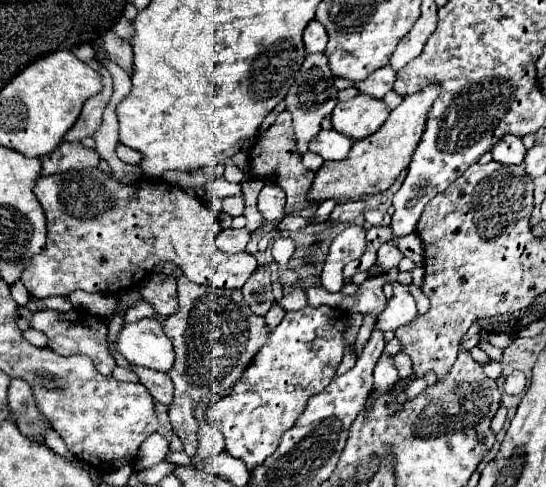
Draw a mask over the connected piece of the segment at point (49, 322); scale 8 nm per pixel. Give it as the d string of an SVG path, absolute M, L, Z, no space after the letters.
M38 310L34 312L30 326L36 330L42 330L48 336L48 348L54 350L56 354L62 356L72 356L72 354L84 354L92 358L96 364L98 372L104 376L110 376L112 370L116 368L116 360L112 352L108 350L108 326L104 324L102 318L96 318L88 314L86 310L70 310L70 312L58 312L58 310Z

